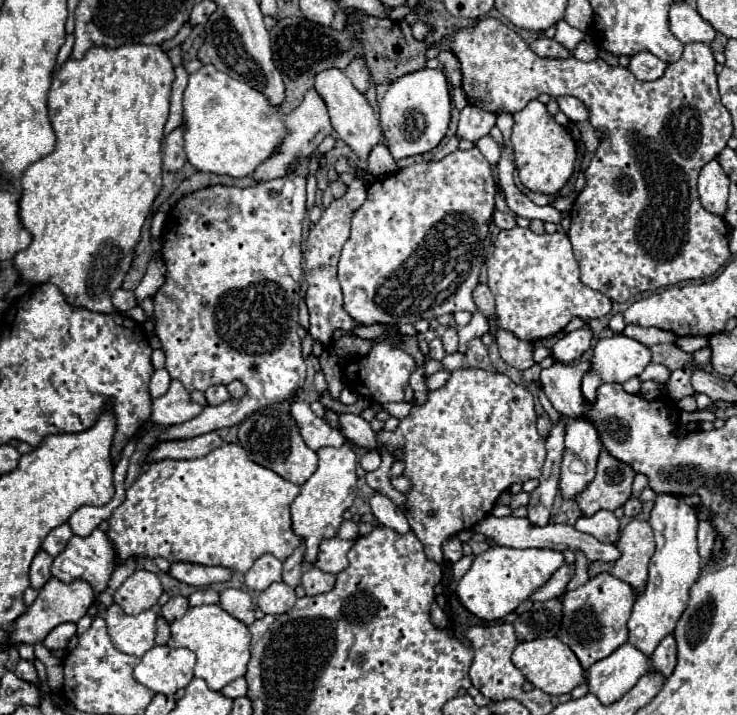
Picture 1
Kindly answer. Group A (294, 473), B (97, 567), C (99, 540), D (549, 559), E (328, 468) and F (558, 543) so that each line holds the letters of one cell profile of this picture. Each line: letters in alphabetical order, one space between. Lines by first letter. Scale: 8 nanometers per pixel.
A
B C
D
E
F

